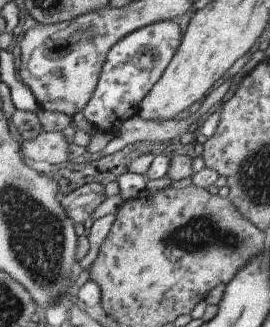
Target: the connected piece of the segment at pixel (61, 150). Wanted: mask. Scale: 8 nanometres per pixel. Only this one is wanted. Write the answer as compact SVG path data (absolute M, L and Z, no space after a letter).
M43 132L21 145L21 153L25 160L37 166L48 167L53 164L67 162L69 143L63 132Z

